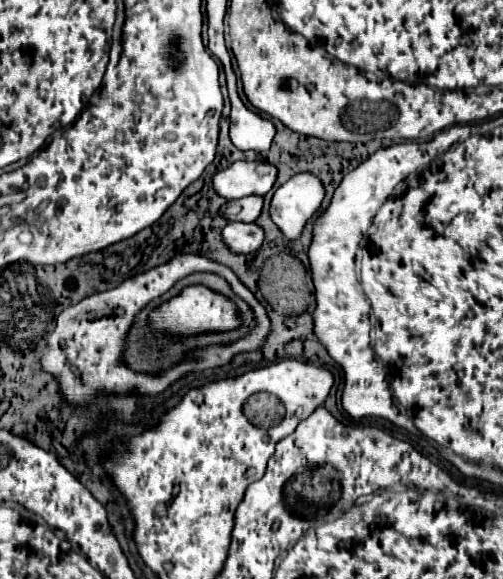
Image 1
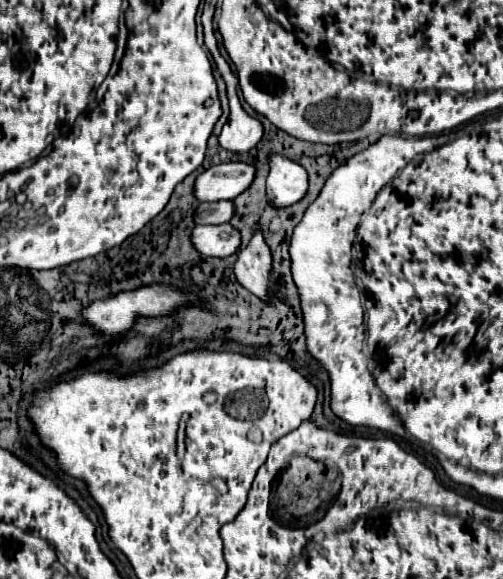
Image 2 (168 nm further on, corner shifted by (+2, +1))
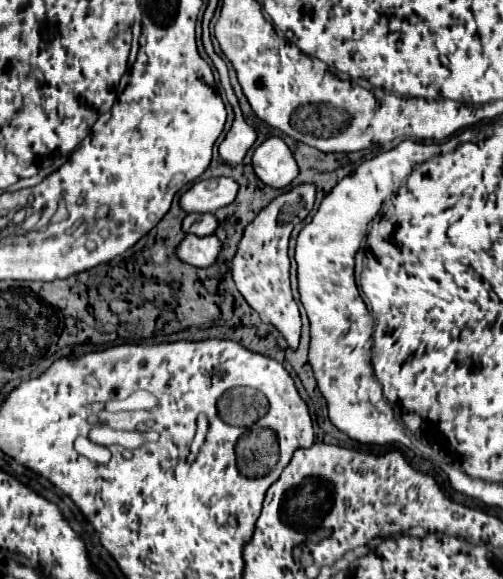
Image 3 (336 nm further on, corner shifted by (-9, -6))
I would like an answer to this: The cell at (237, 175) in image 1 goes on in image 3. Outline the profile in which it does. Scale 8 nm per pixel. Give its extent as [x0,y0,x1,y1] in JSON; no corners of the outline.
[180,177,240,213]

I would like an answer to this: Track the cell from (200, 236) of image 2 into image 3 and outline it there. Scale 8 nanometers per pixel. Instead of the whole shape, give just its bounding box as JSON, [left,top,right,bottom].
[178,235,224,267]

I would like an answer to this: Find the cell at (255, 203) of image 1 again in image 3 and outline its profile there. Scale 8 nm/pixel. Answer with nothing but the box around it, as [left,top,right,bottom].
[184,213,218,235]

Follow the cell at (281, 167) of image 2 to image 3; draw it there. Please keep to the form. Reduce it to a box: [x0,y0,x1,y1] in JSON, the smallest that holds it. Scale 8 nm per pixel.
[252,137,300,189]

